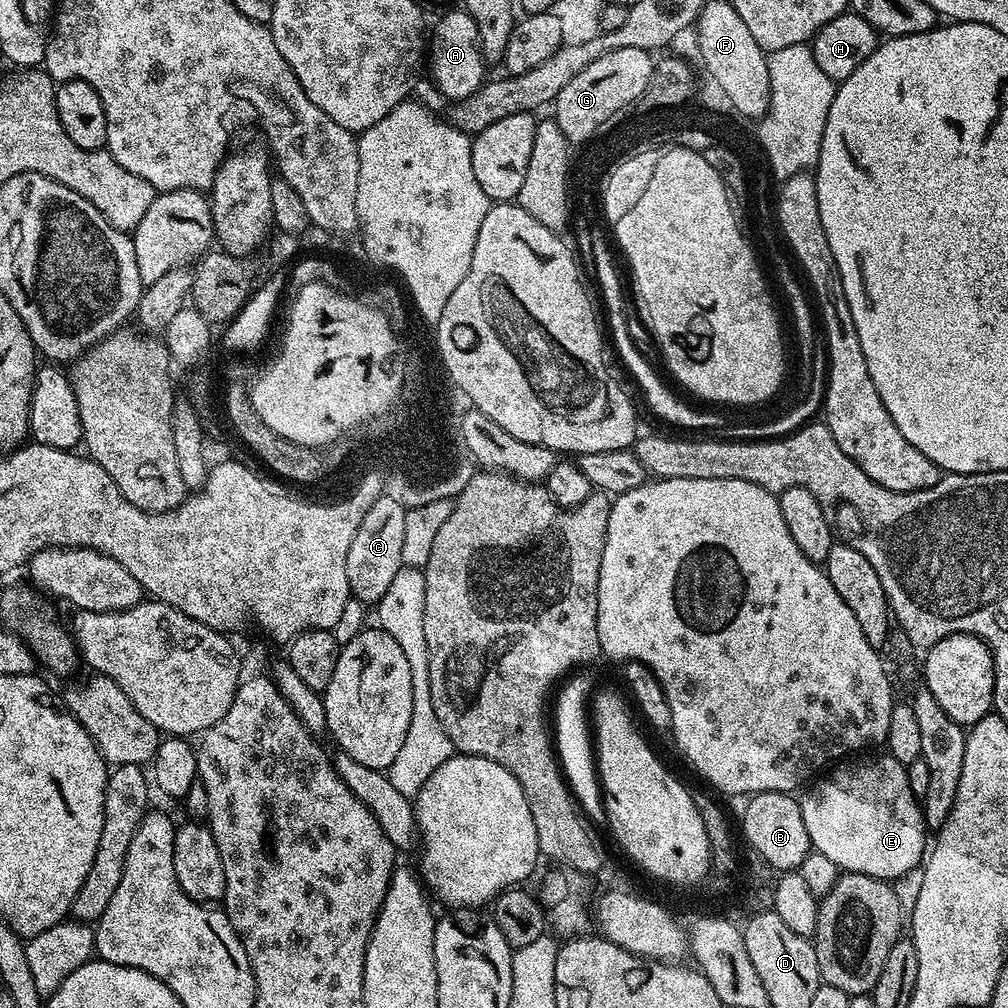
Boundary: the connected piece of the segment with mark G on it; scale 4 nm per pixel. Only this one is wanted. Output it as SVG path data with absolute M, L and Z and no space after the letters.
M637 48L610 50L610 54L602 54L598 62L590 62L578 78L570 78L566 86L555 98L554 118L558 126L562 126L562 134L566 134L569 143L576 144L578 139L588 136L596 124L600 124L608 113L614 112L621 104L628 103L632 96L644 86L648 78L648 59L653 53Z

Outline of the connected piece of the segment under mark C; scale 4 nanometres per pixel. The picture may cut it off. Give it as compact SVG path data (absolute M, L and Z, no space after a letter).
M391 494L379 496L366 510L366 518L358 526L354 534L354 542L350 542L350 554L346 554L346 578L350 582L352 596L365 606L375 605L390 590L390 582L394 582L394 574L405 567L402 556L402 542L405 537L406 510L394 502Z

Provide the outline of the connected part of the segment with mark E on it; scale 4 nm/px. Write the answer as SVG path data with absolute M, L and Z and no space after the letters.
M881 754L877 760L868 760L865 764L843 764L836 766L841 768L833 767L824 774L829 776L821 775L803 793L805 796L799 797L802 823L806 826L812 848L826 854L826 858L830 858L844 872L857 872L889 882L906 874L906 870L921 867L926 856L926 825L921 801L910 790L907 767L887 754Z

